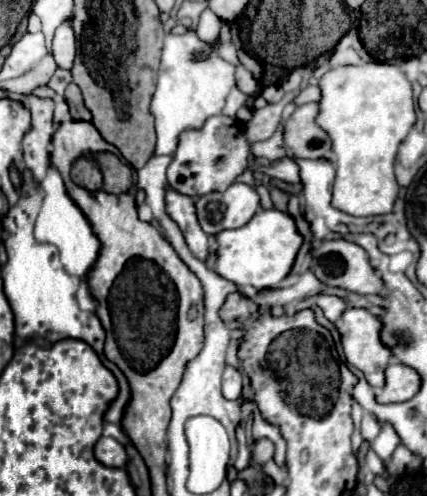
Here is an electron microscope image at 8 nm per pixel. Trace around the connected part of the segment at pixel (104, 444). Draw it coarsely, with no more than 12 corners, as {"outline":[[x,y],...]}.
{"outline":[[99,438],[95,458],[105,466],[123,468],[125,448],[115,438]]}

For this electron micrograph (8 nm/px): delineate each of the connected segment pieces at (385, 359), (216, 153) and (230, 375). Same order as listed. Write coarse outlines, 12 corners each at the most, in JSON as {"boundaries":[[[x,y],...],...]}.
{"boundaries":[[[365,308],[335,322],[349,364],[373,388],[385,384],[391,352]],[[211,116],[179,136],[167,168],[191,198],[249,168],[245,124]],[[233,366],[223,372],[223,396],[241,396],[241,372]]]}

